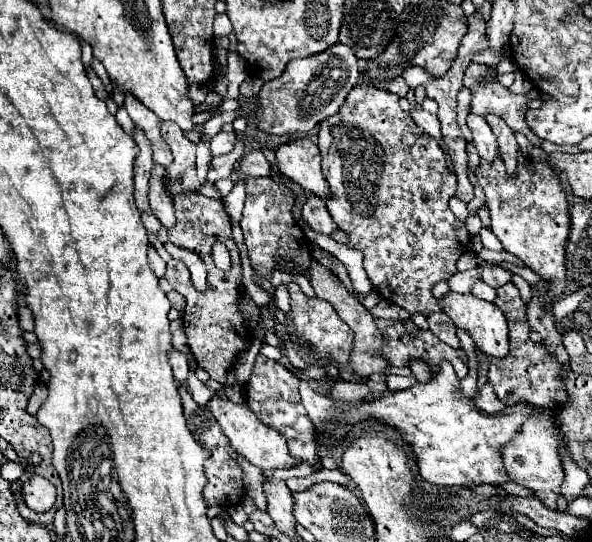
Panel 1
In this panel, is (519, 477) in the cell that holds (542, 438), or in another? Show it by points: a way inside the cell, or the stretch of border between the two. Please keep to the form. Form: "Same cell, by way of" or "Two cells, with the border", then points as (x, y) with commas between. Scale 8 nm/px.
Same cell, by way of (545, 463)

